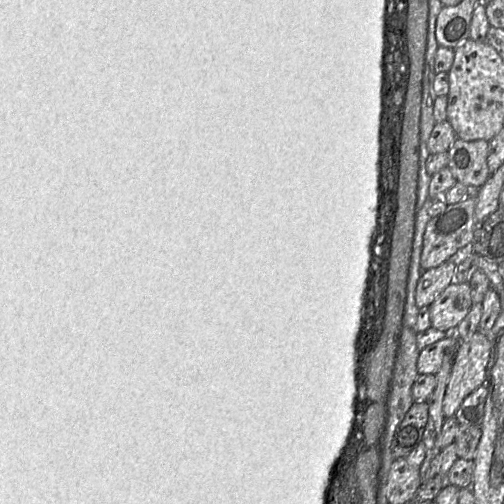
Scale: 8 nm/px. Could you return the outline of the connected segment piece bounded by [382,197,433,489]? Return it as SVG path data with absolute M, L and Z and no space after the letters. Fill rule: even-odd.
M433 197L427 198L425 203L423 204L422 208L419 211L418 214L418 220L416 225L416 235L415 235L415 242L414 242L414 250L413 250L413 259L412 259L412 266L411 266L411 274L410 279L408 283L408 299L407 299L407 311L406 311L406 322L405 322L405 328L402 335L402 342L401 342L401 348L400 353L396 362L395 371L394 371L394 379L393 379L393 391L391 395L391 402L389 402L389 425L387 430L387 435L385 438L384 443L384 461L383 461L383 470L382 470L382 481L385 483L385 489L388 484L388 477L390 468L395 460L392 453L392 441L393 441L393 435L396 431L396 428L398 425L402 422L405 415L415 402L413 399L412 389L414 382L416 381L419 373L417 371L417 361L419 357L419 350L417 347L416 342L416 332L413 330L416 324L417 320L417 314L419 311L419 308L416 304L415 300L415 293L416 293L416 286L418 283L418 280L423 272L421 268L421 252L423 248L423 237L425 228L427 225L427 222L431 218L428 216L428 210L433 203Z

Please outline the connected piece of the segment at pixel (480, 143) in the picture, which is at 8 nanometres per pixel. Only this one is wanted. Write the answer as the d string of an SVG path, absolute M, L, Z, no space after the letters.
M457 138L447 154L451 174L468 189L479 189L491 175L487 164L489 141Z

